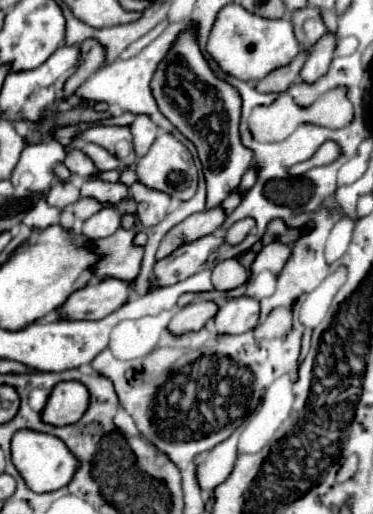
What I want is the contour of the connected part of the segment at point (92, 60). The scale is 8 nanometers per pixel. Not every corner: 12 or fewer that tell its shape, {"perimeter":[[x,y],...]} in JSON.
{"perimeter":[[96,40],[80,44],[80,66],[64,84],[70,98],[102,64],[104,48]]}

